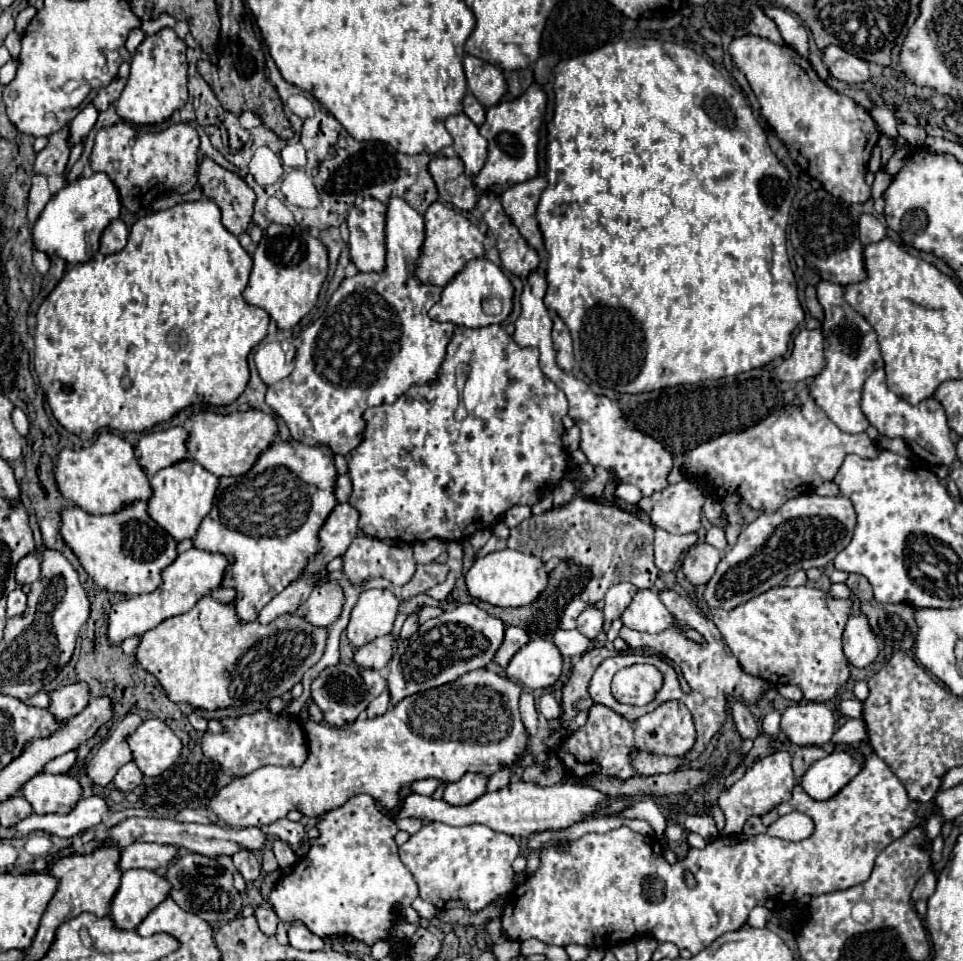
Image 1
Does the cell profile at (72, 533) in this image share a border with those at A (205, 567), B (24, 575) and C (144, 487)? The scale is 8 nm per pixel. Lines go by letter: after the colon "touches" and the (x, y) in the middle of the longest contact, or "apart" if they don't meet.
A: touches (158, 585)
B: apart
C: touches (107, 513)

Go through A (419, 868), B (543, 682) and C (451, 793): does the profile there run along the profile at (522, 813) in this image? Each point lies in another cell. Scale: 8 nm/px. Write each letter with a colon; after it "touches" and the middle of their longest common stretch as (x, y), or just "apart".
A: touches (474, 823)
B: apart
C: touches (463, 804)

